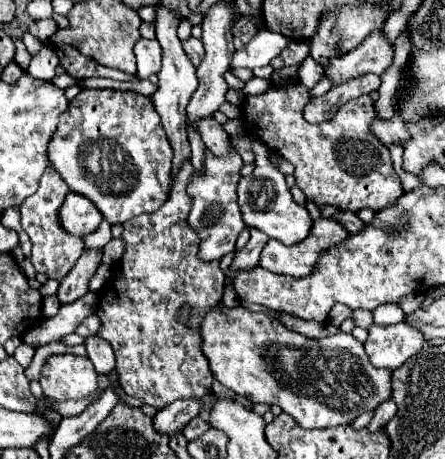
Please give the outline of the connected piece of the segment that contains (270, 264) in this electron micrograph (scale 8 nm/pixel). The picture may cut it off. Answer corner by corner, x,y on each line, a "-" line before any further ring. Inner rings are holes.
319,218
313,228
311,228
311,234
299,242
299,244
293,244
293,246
285,246
277,240
269,240
261,252
261,260
259,260
259,266
275,272
275,274
287,274
287,276
309,276
315,268
317,268
317,258
321,258
321,254
325,254
325,250
341,244
345,238
349,238
349,232
345,230
345,226
341,226
341,222
337,220
325,220
325,218

